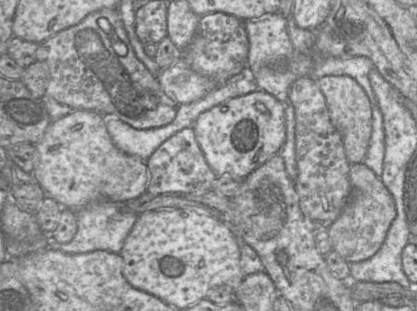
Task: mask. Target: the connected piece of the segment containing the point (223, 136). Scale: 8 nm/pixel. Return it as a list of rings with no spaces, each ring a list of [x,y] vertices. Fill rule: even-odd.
[[[256,90],[202,112],[192,127],[208,165],[217,176],[245,179],[271,156],[279,154],[286,138],[284,113],[285,103]]]

